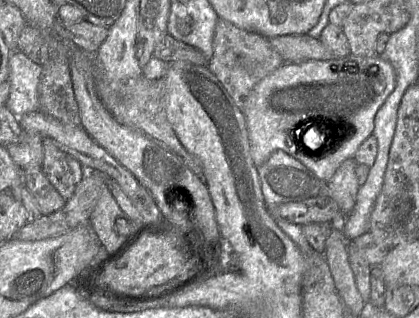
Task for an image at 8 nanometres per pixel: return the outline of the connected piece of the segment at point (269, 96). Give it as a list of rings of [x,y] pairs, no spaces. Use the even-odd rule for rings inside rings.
[[[350,53],[330,60],[284,62],[253,88],[242,109],[247,123],[254,164],[256,167],[260,166],[273,152],[281,150],[300,161],[322,181],[328,182],[341,163],[346,159],[354,158],[360,145],[373,133],[376,112],[395,86],[396,75],[393,66],[379,55],[365,57]],[[317,123],[326,124],[328,142],[318,149],[318,152],[307,153],[299,141],[300,129]]]

